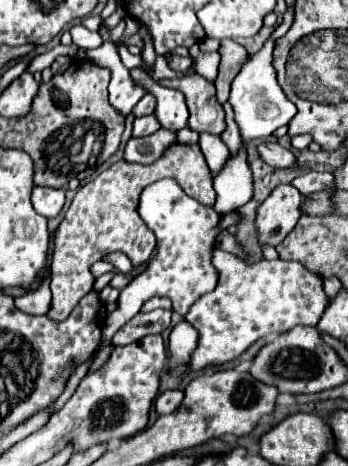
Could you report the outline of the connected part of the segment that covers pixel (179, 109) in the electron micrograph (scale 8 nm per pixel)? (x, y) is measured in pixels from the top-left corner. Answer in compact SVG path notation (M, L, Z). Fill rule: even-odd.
M132 70L130 74L138 84L146 86L148 92L152 92L156 96L156 100L158 100L156 118L164 128L180 130L180 128L184 128L188 124L188 108L186 108L184 94L180 94L180 90L172 90L172 88L164 88L164 86L156 84L142 70Z

